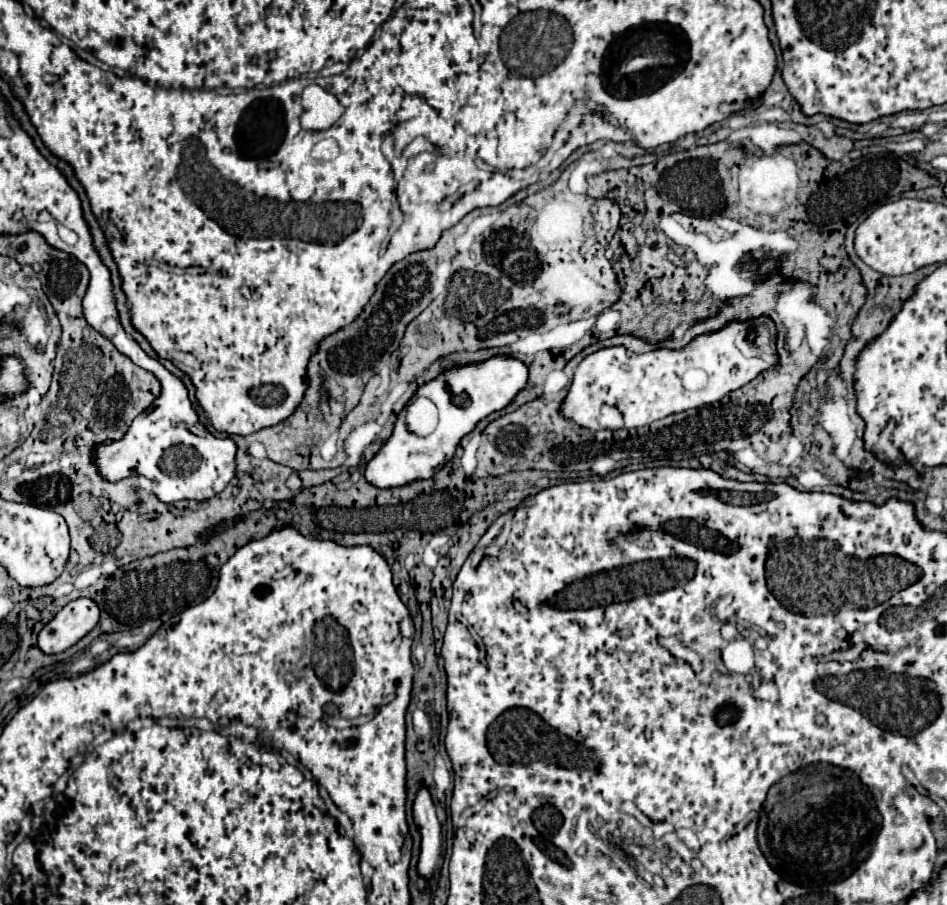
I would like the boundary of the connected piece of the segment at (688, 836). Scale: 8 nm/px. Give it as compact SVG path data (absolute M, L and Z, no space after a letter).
M680 828L676 830L677 835L679 838L692 850L698 851L699 850L699 841L696 835L688 829Z

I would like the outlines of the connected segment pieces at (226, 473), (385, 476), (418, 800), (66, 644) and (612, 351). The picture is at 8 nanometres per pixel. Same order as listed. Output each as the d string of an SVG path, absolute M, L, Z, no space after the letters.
M121 325L113 337L113 345L133 363L151 371L161 381L163 391L153 407L133 421L131 429L121 441L109 441L95 447L99 473L109 481L119 481L131 475L145 475L153 481L153 493L163 503L181 499L205 501L221 493L235 477L235 441L231 437L215 437L199 423L185 383L167 371L157 359L149 357Z
M501 355L487 359L479 365L461 365L441 373L437 379L419 387L419 395L431 399L439 411L437 427L427 437L419 437L415 433L409 433L407 423L401 425L399 419L389 441L367 463L365 469L367 481L379 489L393 489L393 487L403 487L411 481L431 479L435 471L439 471L441 467L445 467L445 463L453 459L461 439L467 433L471 433L479 421L483 421L495 411L505 409L513 401L513 397L521 389L525 389L525 385L527 385L525 363Z
M421 785L419 793L413 801L413 821L421 833L421 853L419 853L419 861L417 861L417 873L421 879L429 881L433 877L435 865L441 855L442 830L437 813L435 813L433 799L425 785Z
M75 599L65 605L39 633L37 645L45 655L63 653L83 639L99 621L99 607L91 599Z
M735 321L721 331L693 339L679 351L657 349L641 355L641 359L631 355L625 347L601 349L579 363L573 377L573 387L563 403L563 415L581 427L598 431L602 430L597 421L601 405L615 405L625 415L625 427L621 429L630 429L645 427L673 413L715 403L771 367L761 359L749 361L739 347L733 347L735 337L741 333L753 335L753 329L749 323Z

